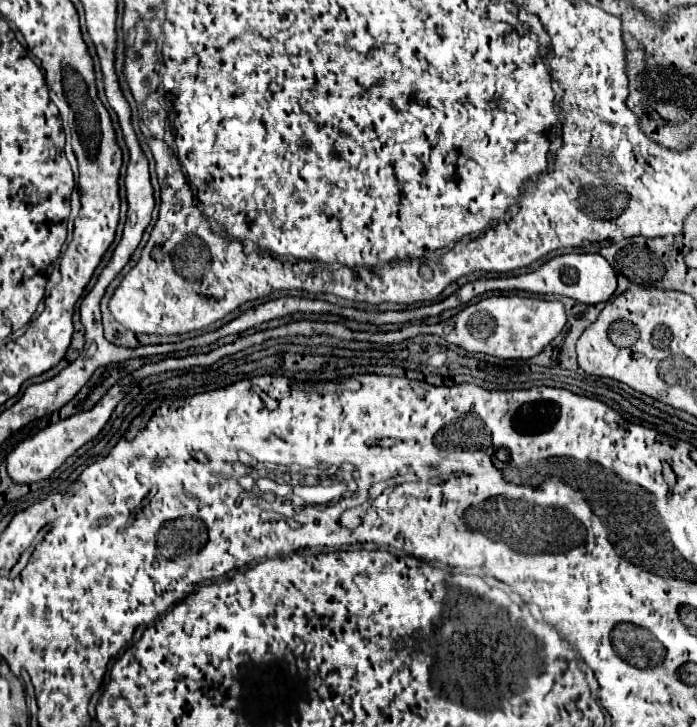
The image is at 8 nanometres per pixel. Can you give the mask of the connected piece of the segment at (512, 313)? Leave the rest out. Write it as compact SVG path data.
M490 296L466 306L452 318L442 322L442 334L448 342L466 352L484 352L496 358L532 358L560 334L566 326L564 304L558 300L526 298L526 296Z

